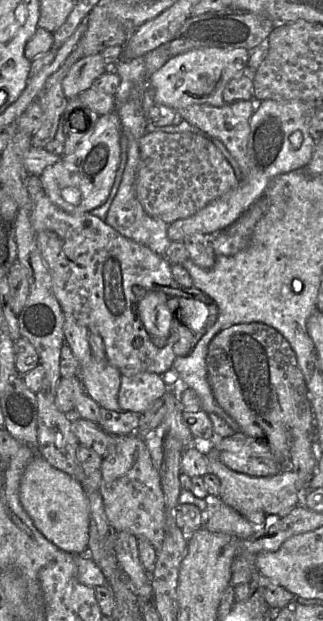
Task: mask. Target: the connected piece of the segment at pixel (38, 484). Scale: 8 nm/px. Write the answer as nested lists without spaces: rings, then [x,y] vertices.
[[[36,454],[21,477],[19,499],[35,527],[51,543],[64,552],[87,555],[90,526],[89,502],[80,482]]]

